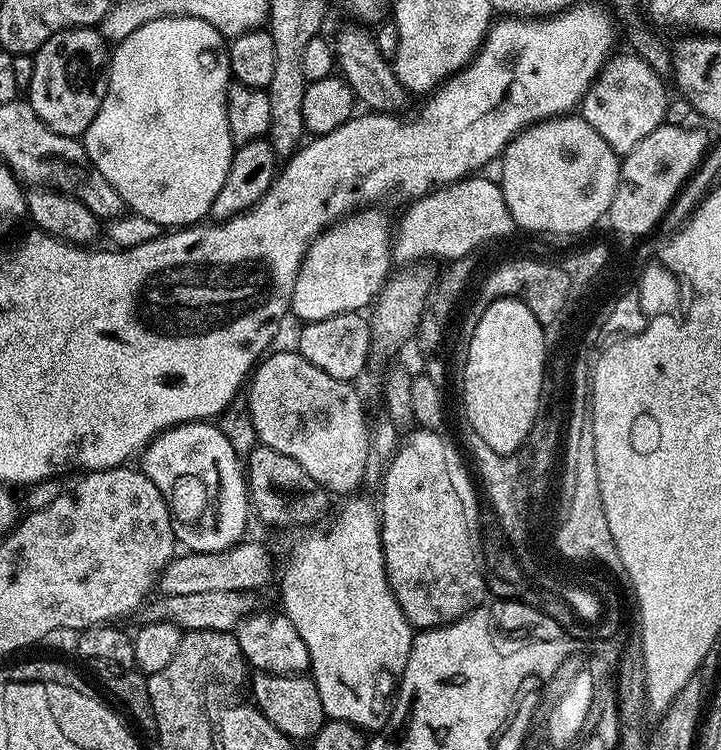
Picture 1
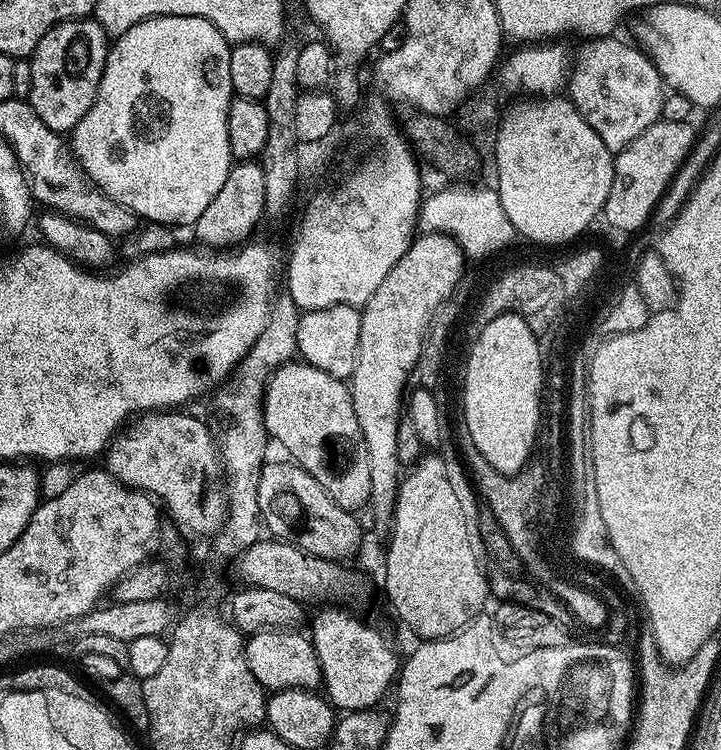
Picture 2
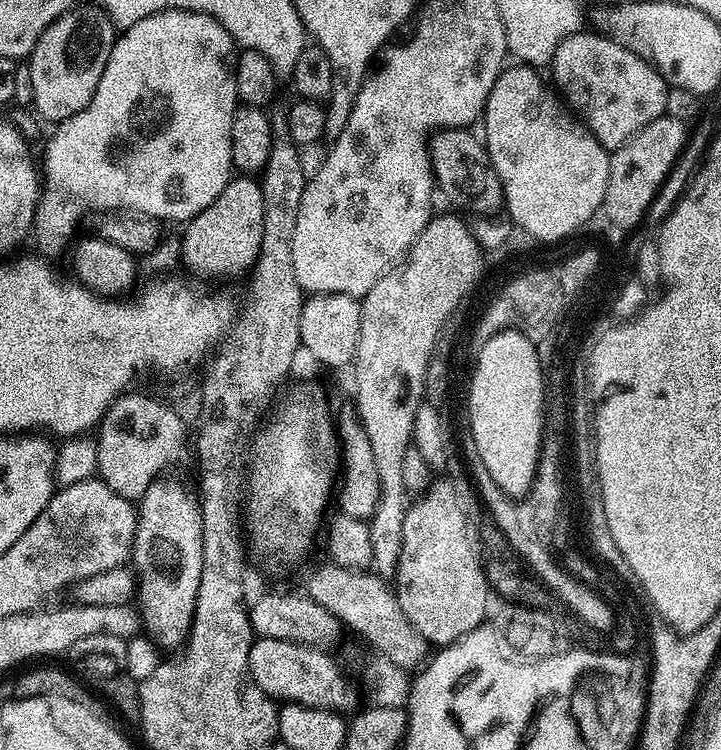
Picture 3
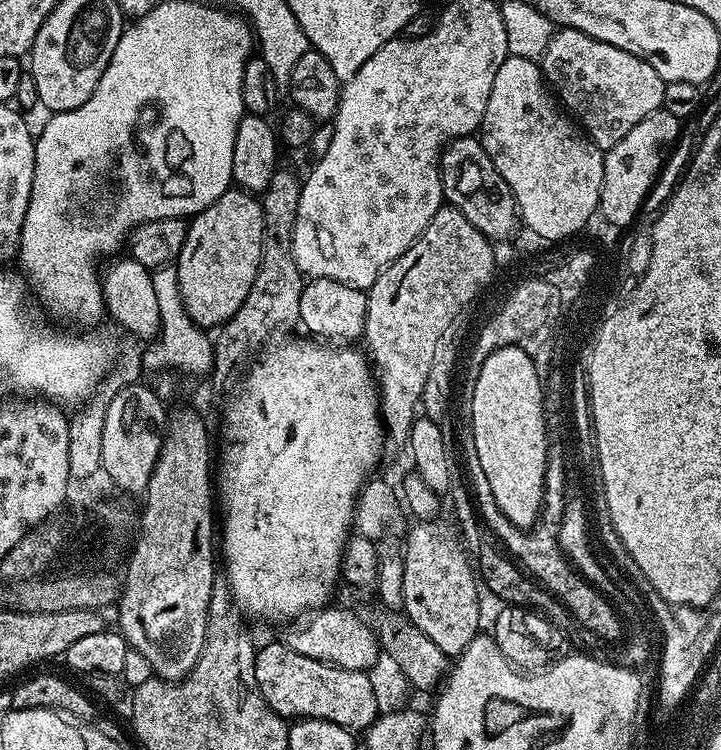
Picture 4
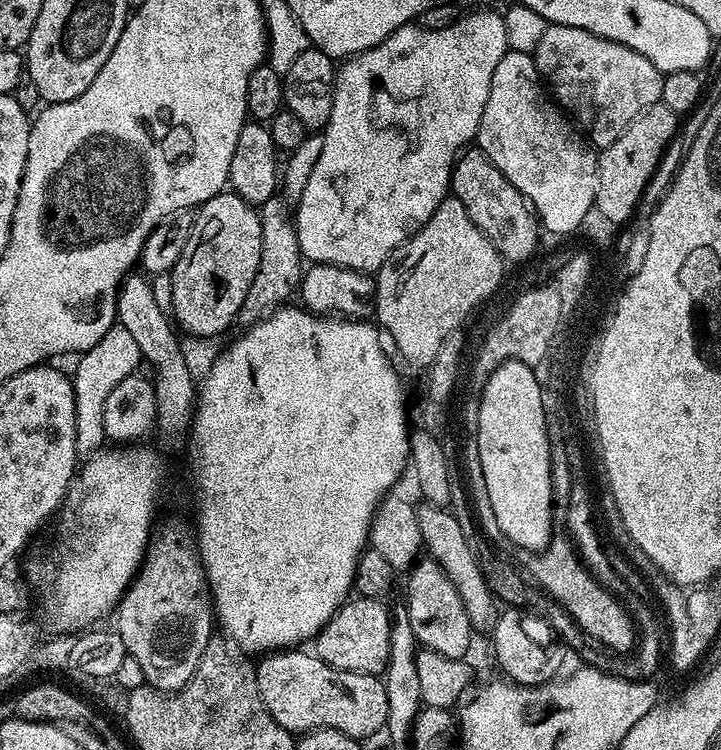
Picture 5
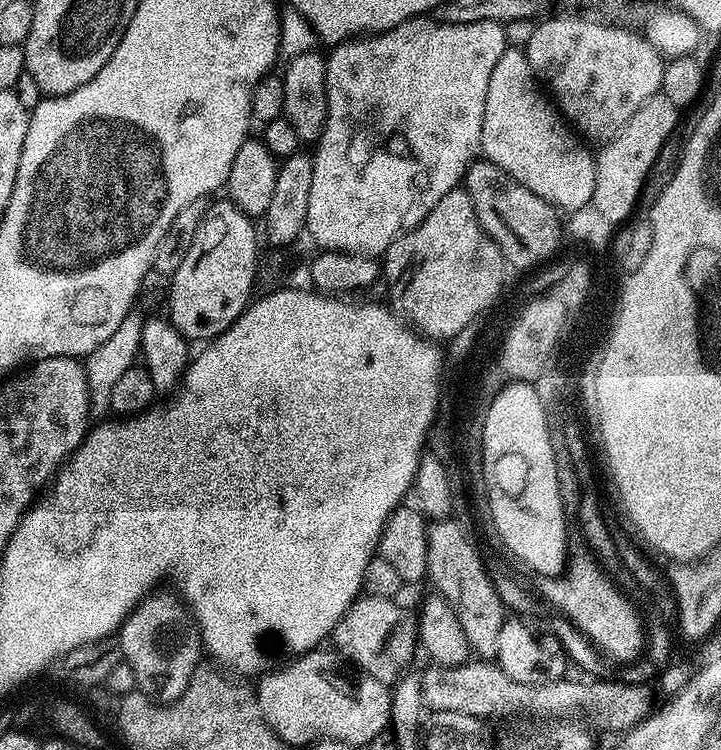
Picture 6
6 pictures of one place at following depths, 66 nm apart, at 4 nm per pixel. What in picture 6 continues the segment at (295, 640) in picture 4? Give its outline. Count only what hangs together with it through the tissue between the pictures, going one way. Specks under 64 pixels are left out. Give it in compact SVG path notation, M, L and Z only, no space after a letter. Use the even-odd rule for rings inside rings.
M361 595L346 614L342 614L330 640L336 643L335 651L365 676L392 686L404 676L406 666L415 658L416 652L418 656L416 622L417 617L413 613L411 616L396 600Z

